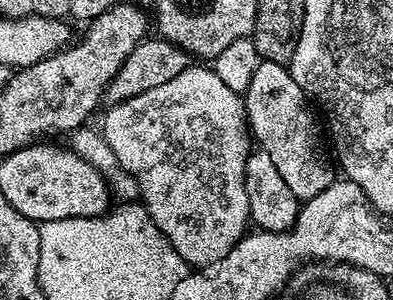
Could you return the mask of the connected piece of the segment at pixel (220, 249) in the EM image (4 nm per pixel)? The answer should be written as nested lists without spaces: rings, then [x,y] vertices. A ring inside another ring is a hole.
[[[192,64],[184,72],[180,72],[180,76],[168,80],[168,84],[160,84],[160,88],[148,88],[148,92],[140,92],[140,96],[132,96],[128,100],[111,105],[109,109],[106,119],[103,120],[102,126],[100,125],[100,133],[106,139],[108,148],[112,148],[118,165],[133,178],[137,193],[142,193],[141,205],[145,207],[156,228],[187,267],[205,268],[218,262],[243,238],[251,221],[248,193],[245,191],[245,164],[252,151],[252,138],[248,133],[243,95],[232,92],[232,88],[228,88],[228,84],[224,84],[224,80],[220,80],[220,76],[216,76],[216,72],[209,65]]]

